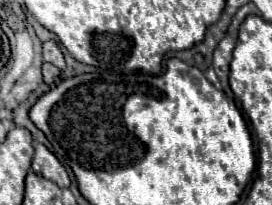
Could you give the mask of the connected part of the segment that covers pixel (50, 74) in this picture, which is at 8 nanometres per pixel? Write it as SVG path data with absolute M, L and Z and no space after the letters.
M42 64L42 76L48 86L54 86L54 82L60 78L60 70L52 64Z

